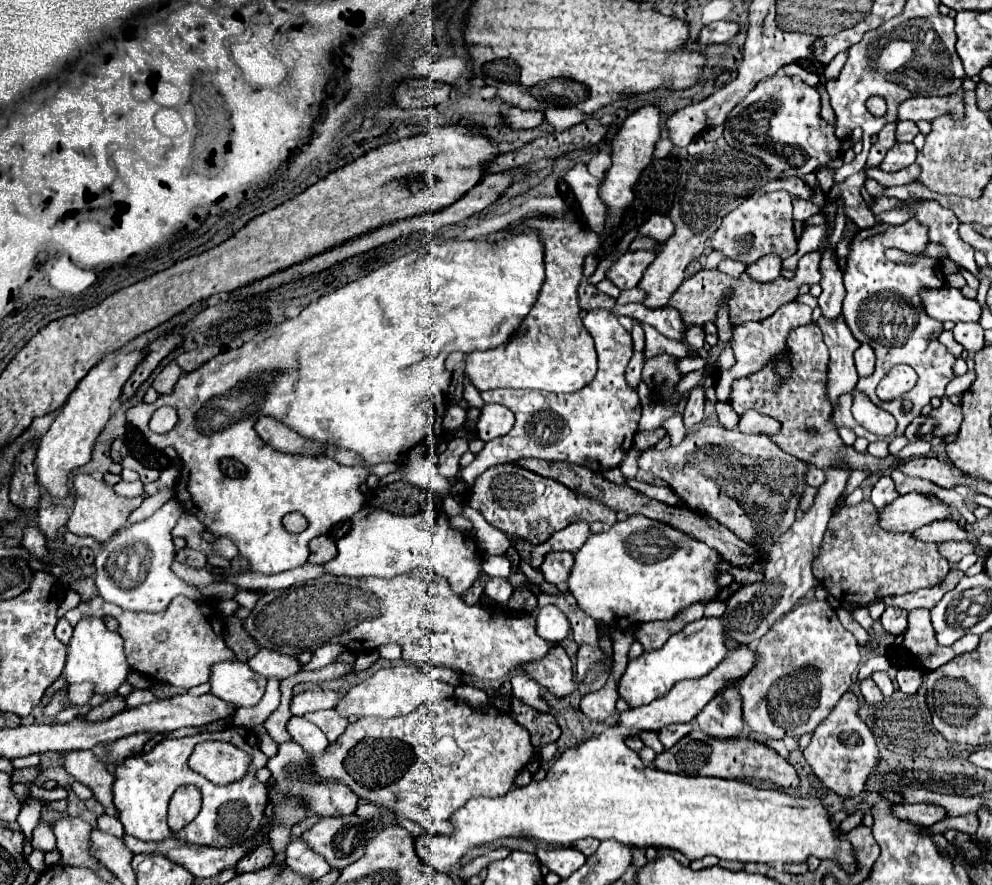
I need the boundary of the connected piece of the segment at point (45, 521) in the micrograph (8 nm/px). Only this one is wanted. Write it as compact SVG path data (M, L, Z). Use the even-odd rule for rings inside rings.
M49 504L45 510L39 508L39 528L45 532L45 536L55 542L59 540L59 530L67 524L69 514L65 512L65 508L61 504Z

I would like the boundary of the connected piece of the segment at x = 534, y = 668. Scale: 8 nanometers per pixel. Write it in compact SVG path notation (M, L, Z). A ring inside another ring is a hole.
M559 646L547 660L539 664L531 664L531 668L523 668L531 678L535 678L541 686L545 686L557 700L563 700L575 690L573 682L573 666L565 650Z

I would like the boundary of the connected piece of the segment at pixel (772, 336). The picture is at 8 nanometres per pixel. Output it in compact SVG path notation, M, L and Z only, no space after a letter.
M789 302L783 308L779 308L779 312L775 312L771 318L767 318L763 322L747 322L747 324L735 326L731 336L735 366L720 373L719 380L715 384L715 398L719 402L727 402L733 380L743 378L743 376L747 376L751 372L757 372L759 368L767 366L767 362L771 362L773 354L779 354L781 350L785 350L787 332L791 332L791 328L805 326L805 324L811 324L811 308L801 304L801 302Z

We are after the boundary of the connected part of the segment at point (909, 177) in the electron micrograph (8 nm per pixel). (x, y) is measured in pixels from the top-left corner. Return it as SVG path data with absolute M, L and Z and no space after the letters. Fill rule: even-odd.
M909 164L905 168L901 168L899 172L893 172L893 174L887 174L883 172L881 168L869 168L867 170L867 176L877 180L881 186L899 186L899 184L907 184L907 182L915 182L917 176L919 176L919 166L917 164Z

